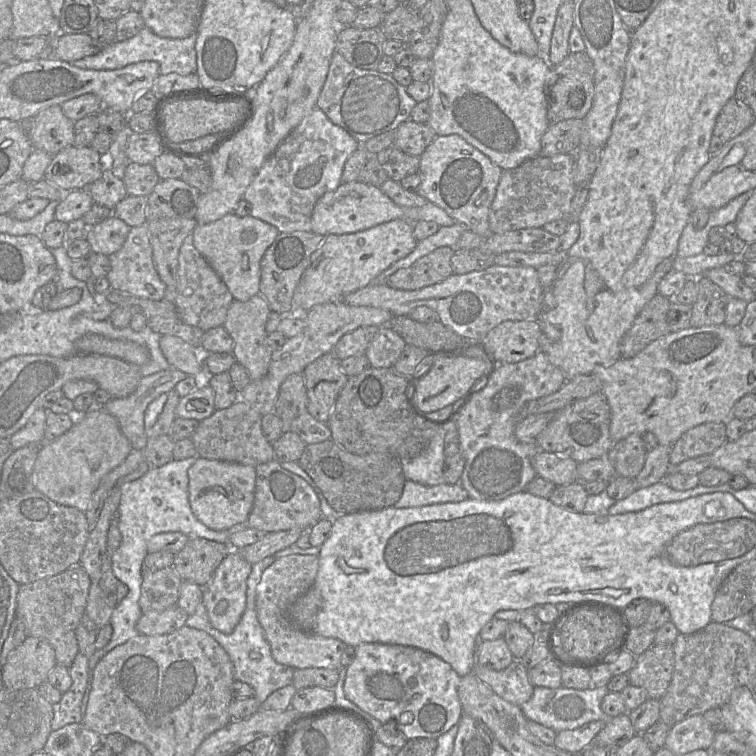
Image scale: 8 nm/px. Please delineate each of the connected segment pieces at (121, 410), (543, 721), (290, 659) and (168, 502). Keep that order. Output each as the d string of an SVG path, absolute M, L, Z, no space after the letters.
M170 368L143 377L132 394L125 398L112 398L102 408L116 418L132 448L143 450L148 441L144 426L147 407L162 394L172 391L180 381L189 376L183 371Z
M534 687L532 698L523 704L521 709L527 720L554 730L556 733L574 730L587 723L605 719L601 703L607 693L607 688L576 690L572 688Z
M290 555L281 558L263 572L256 589L256 610L258 620L271 647L272 656L277 663L292 667L295 670L307 668L340 670L342 668L342 654L348 646L338 639L322 637L297 628L288 618L288 610L292 604L313 585L318 566L319 560L317 555Z
M197 457L181 461L171 461L159 468L150 470L136 481L122 484L121 499L117 509L121 542L111 557L111 567L115 577L128 587L128 593L113 611L109 624L113 629L110 641L101 649L96 649L88 658L90 672L100 659L115 647L138 635L136 624L142 615L139 606L142 584L142 564L147 555L147 543L159 533L179 532L189 540L206 539L229 545L231 533L242 531L245 524L236 525L229 530L216 531L206 527L193 514L189 503L188 470Z

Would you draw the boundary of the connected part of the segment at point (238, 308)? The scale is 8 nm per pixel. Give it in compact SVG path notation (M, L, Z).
M257 294L245 302L233 301L223 324L223 328L234 340L232 355L238 364L247 369L251 381L263 378L269 368L271 352L265 345L268 335L265 327L270 313L271 309L266 300L260 294Z

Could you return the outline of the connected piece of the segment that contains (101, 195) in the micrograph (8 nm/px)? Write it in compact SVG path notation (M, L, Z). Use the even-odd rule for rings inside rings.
M105 169L101 177L86 188L94 204L113 210L116 205L128 196L121 172Z

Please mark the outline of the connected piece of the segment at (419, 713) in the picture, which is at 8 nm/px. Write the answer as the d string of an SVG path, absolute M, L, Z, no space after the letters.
M362 643L356 647L355 659L347 667L344 690L348 700L382 724L396 722L408 740L437 739L454 725L458 725L462 717L458 698L460 679L450 664L421 649L402 645Z

